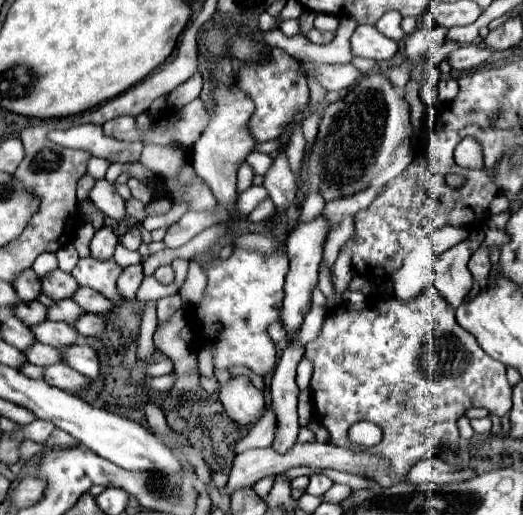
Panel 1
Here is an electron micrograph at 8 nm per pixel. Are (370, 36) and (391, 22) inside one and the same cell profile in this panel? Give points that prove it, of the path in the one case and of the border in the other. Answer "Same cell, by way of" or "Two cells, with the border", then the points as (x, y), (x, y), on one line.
Two cells, with the border (375, 25), (375, 28), (378, 28), (385, 36), (388, 36), (389, 38), (398, 41)

